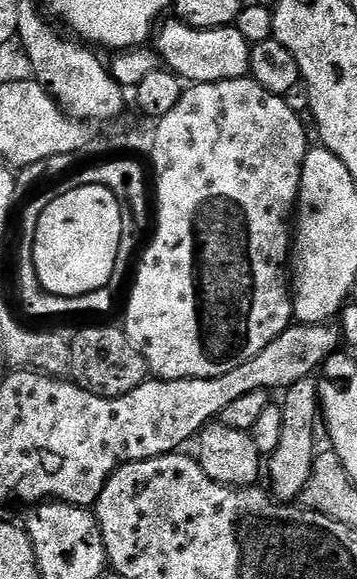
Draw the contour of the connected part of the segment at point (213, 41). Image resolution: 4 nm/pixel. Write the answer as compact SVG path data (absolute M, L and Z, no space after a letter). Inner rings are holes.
M168 19L167 25L157 32L157 51L160 61L184 81L212 84L222 80L242 80L251 71L251 45L241 38L234 26L225 28L191 28L180 20Z

